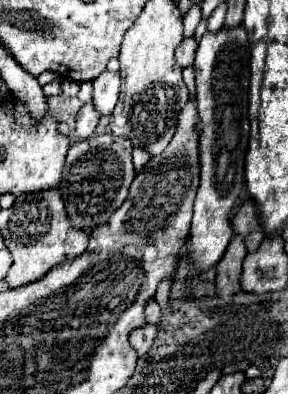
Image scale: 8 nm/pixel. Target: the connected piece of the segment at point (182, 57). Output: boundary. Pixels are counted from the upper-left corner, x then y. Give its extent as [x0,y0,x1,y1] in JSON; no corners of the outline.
[175,36,199,68]

